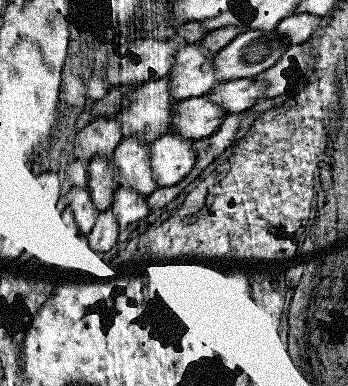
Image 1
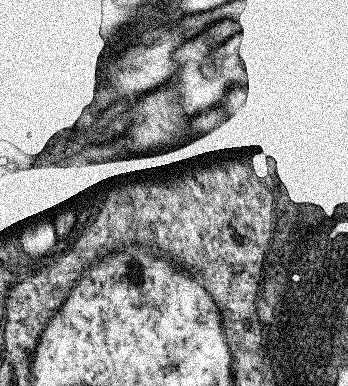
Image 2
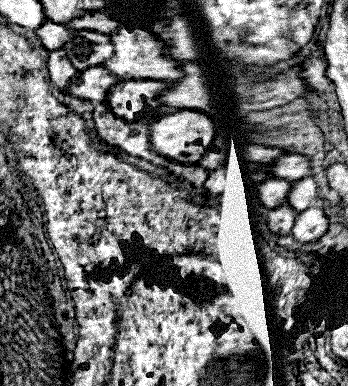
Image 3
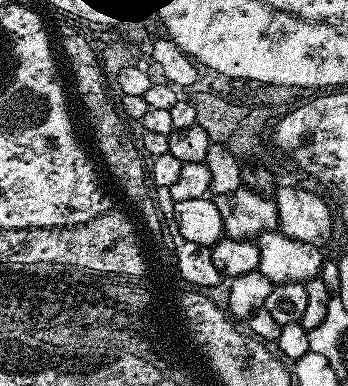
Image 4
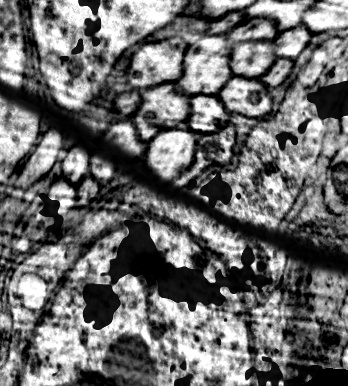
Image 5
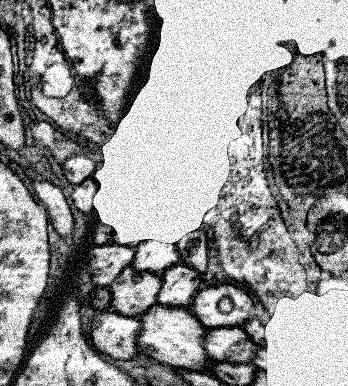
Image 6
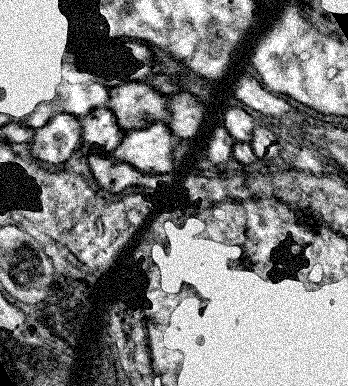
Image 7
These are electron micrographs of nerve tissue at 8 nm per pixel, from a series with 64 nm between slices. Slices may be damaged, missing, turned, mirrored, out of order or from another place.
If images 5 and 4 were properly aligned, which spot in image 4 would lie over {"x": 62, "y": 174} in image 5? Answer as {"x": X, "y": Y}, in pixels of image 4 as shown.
{"x": 157, "y": 86}

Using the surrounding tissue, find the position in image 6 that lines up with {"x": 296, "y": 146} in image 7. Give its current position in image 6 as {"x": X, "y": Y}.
{"x": 51, "y": 153}

